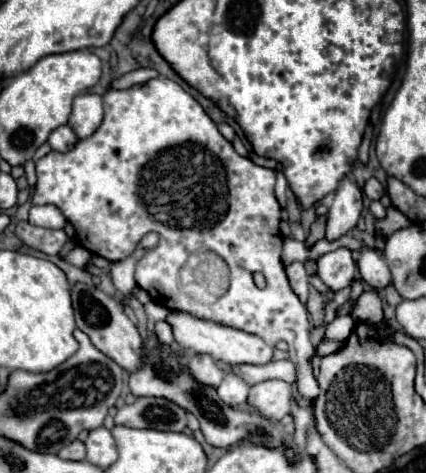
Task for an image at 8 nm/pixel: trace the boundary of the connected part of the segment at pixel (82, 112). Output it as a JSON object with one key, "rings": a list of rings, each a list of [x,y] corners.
{"rings":[[[81,93],[73,99],[73,111],[69,117],[71,129],[79,139],[89,137],[103,121],[103,103],[97,93]]]}

